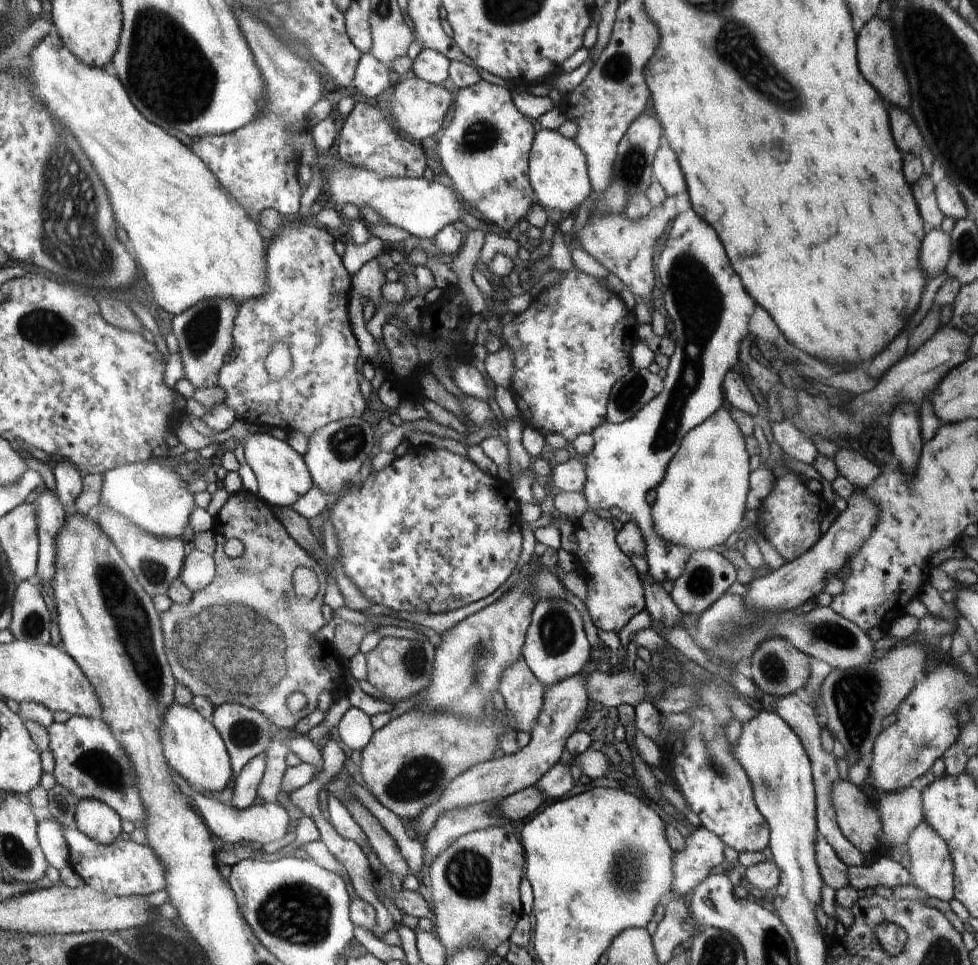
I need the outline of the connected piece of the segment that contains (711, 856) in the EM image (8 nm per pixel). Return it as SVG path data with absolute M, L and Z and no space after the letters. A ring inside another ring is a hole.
M701 826L692 833L686 833L684 850L674 853L673 894L688 899L711 870L723 868L727 864L722 840Z

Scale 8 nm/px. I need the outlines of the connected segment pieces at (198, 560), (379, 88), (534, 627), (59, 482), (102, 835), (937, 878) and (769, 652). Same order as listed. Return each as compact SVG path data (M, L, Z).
M195 548L184 558L179 578L186 588L194 593L207 588L214 580L215 573L213 556Z
M366 53L361 58L353 80L358 92L368 99L373 99L391 85L391 72L380 60Z
M542 598L536 603L532 624L529 626L523 656L529 670L542 686L557 685L578 674L591 658L591 645L576 608L566 600Z
M68 460L53 464L53 473L56 478L55 492L65 508L74 506L82 492L82 476L76 466Z
M80 800L74 819L78 830L98 844L110 844L120 834L121 816L100 800Z
M925 822L918 824L914 831L908 836L906 850L910 855L908 874L912 878L912 884L916 888L923 890L931 898L950 902L954 899L954 866L946 842L926 826Z
M766 638L758 644L750 660L750 674L754 684L762 693L774 697L787 696L795 694L796 690L802 690L811 680L811 671L810 658L784 638Z

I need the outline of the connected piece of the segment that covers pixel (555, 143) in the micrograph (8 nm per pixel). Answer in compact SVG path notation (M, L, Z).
M540 128L532 149L529 170L535 201L546 210L552 209L561 214L570 214L591 194L586 156L582 154L574 139L568 139L557 131Z

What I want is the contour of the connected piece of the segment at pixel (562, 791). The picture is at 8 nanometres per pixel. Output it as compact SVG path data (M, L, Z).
M567 758L552 766L544 776L536 782L536 790L542 790L549 799L567 797L575 782L571 776L570 764Z

